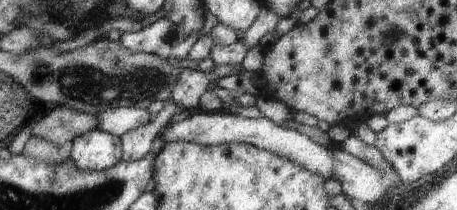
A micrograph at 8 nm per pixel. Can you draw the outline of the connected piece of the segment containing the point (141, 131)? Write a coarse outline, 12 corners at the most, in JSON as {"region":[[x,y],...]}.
{"region":[[170,99],[149,123],[121,136],[123,162],[142,159],[158,131],[181,112]]}

